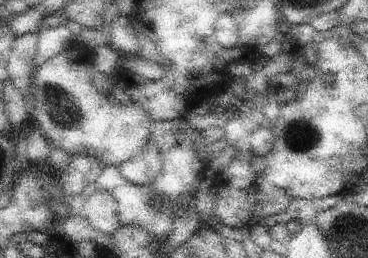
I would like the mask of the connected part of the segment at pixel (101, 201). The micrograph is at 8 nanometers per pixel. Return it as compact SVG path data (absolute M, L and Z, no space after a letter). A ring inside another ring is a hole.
M90 189L91 197L87 199L83 213L91 227L101 233L113 235L121 227L117 200L105 190Z

